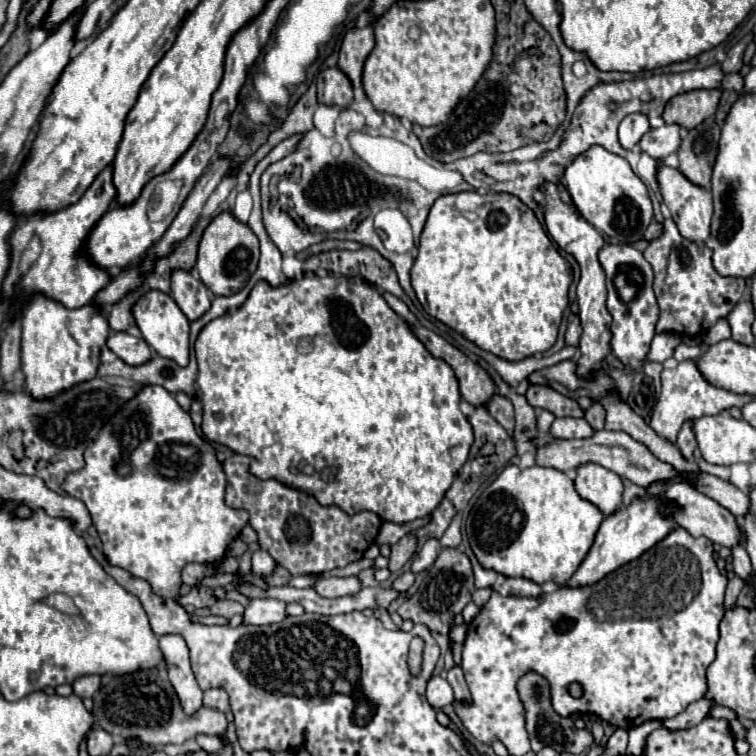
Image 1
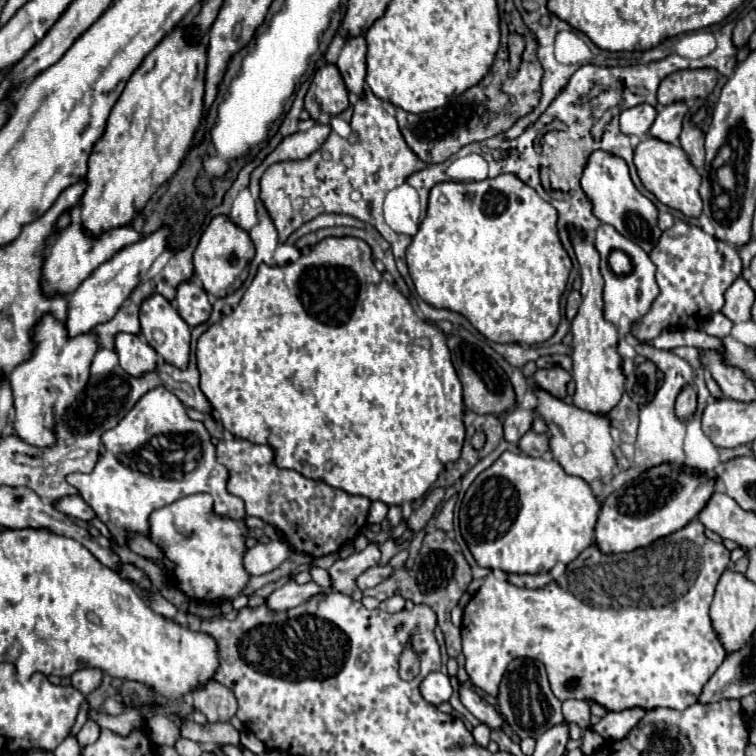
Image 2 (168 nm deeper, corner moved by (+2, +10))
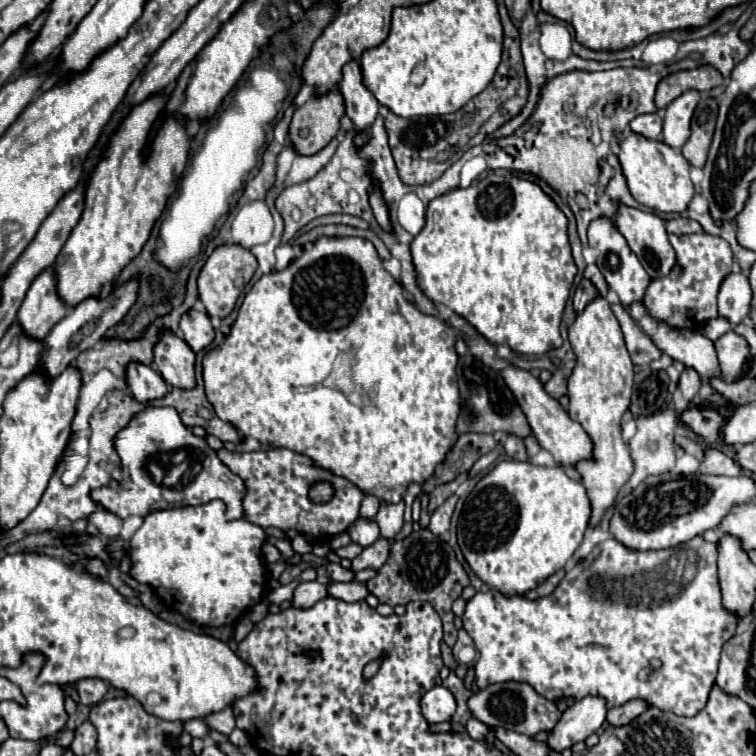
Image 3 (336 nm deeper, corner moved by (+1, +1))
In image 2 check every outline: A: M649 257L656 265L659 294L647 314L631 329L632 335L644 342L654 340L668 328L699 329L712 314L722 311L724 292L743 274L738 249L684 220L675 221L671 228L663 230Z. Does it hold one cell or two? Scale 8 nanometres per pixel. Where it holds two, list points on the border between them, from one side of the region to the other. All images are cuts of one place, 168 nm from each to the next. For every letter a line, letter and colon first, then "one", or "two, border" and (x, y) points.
A: one

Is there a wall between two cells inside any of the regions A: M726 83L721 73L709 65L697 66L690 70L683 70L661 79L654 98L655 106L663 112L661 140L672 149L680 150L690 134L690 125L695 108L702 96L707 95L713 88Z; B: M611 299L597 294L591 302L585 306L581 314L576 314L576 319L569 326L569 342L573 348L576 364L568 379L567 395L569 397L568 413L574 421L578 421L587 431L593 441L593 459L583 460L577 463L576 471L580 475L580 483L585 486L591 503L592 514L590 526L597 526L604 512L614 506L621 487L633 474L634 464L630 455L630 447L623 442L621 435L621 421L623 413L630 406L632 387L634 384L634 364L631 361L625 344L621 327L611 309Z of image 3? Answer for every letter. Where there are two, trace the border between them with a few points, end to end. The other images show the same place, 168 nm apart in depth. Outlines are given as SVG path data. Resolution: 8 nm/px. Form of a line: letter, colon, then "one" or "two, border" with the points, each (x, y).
A: two, border (702, 95), (694, 89), (686, 90), (679, 94), (662, 111)
B: one

